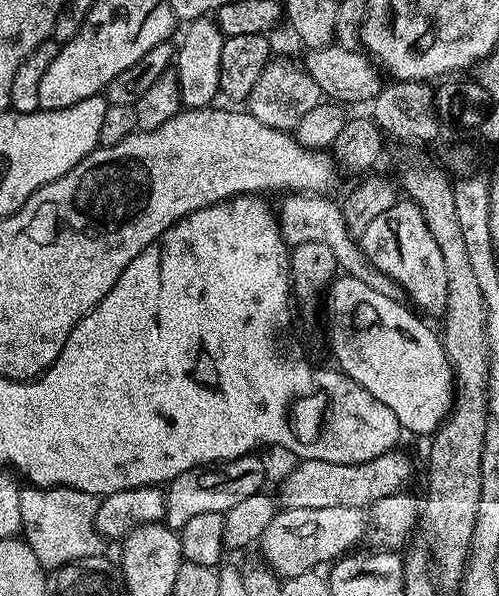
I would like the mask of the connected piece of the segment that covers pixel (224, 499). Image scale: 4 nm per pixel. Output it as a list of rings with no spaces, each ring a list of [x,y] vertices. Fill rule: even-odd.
[[[252,452],[231,458],[229,462],[217,462],[211,466],[197,465],[189,470],[182,470],[177,478],[167,483],[164,490],[164,522],[168,529],[178,532],[193,516],[198,516],[198,512],[218,512],[223,515],[234,508],[234,504],[261,493],[265,486],[262,460]]]

